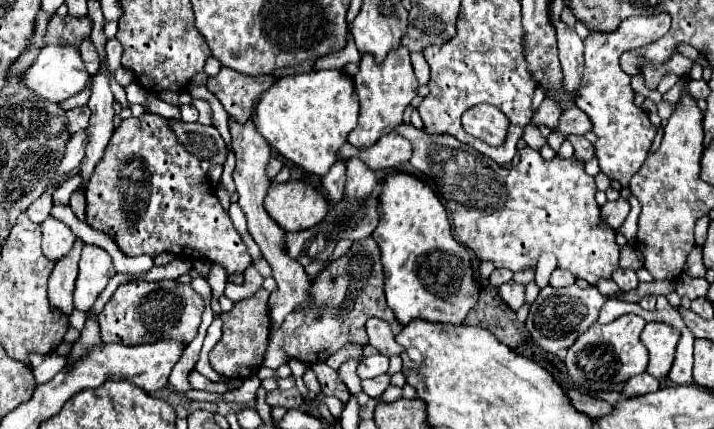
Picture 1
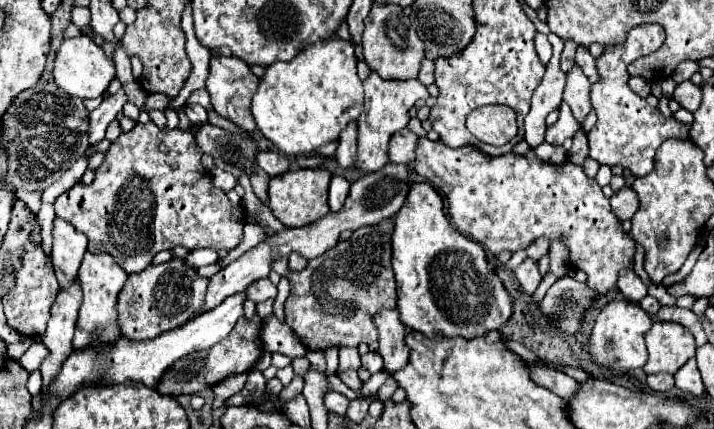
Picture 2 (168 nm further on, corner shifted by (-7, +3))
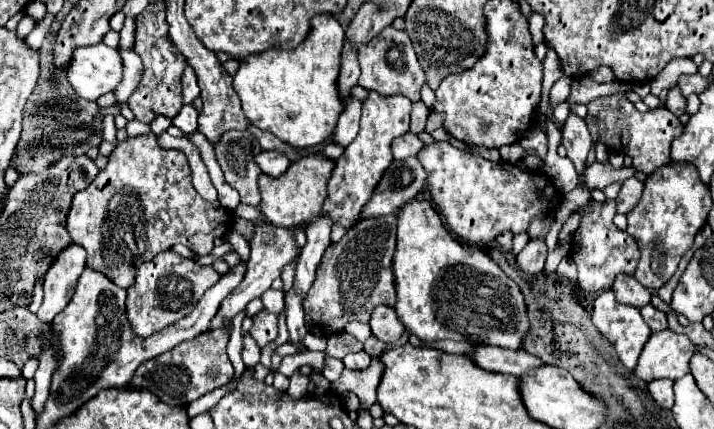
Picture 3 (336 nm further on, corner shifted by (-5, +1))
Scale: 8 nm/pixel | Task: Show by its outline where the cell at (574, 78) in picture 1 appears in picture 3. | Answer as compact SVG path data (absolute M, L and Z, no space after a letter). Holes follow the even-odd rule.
M571 112L561 134L563 134L563 146L567 148L567 158L573 160L577 172L583 172L585 158L587 158L591 146L593 146L585 118Z

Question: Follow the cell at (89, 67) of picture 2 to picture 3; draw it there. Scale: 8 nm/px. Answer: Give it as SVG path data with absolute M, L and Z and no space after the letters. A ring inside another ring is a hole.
M101 44L95 46L85 46L85 48L75 48L71 62L67 64L67 80L75 88L75 92L85 98L85 100L97 100L101 94L111 92L119 80L121 80L121 56L115 48Z

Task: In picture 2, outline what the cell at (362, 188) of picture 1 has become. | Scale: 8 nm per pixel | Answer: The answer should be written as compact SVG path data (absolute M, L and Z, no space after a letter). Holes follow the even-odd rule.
M349 122L349 126L341 132L341 140L337 140L335 160L343 168L351 168L355 156L357 156L357 124Z

